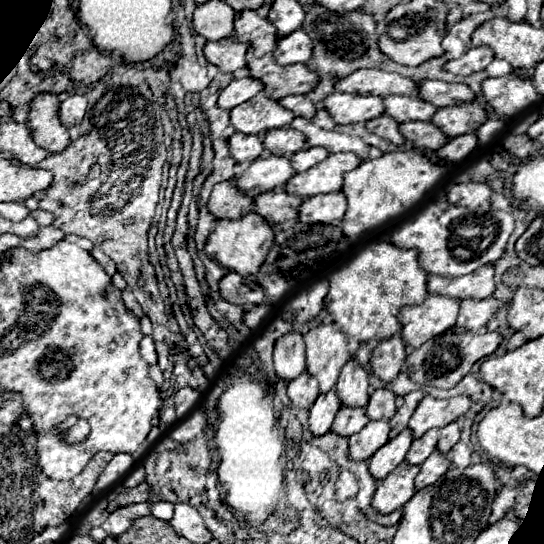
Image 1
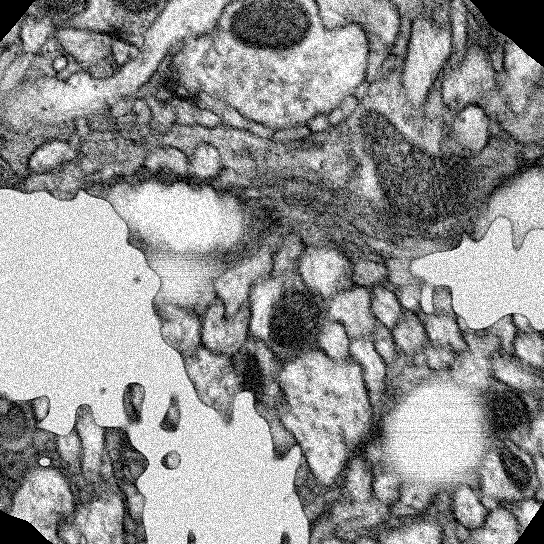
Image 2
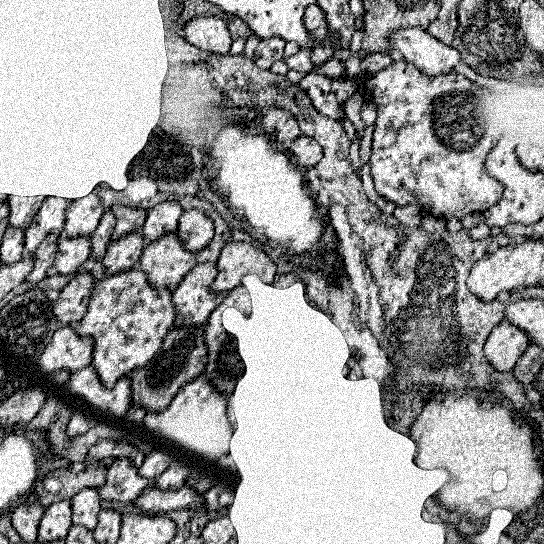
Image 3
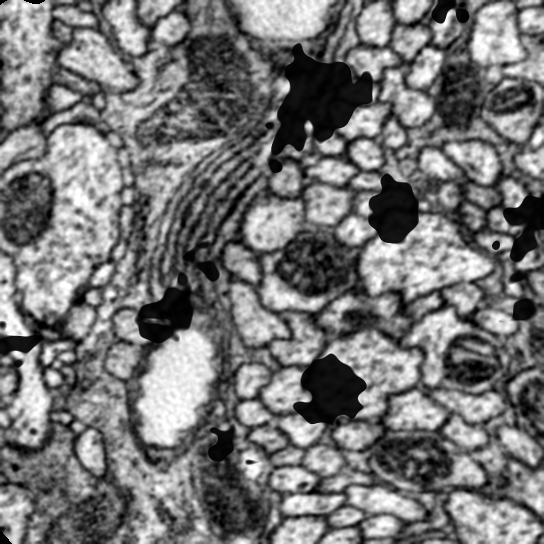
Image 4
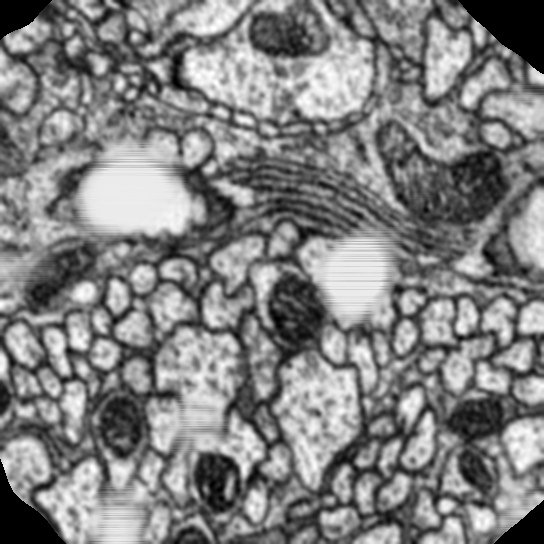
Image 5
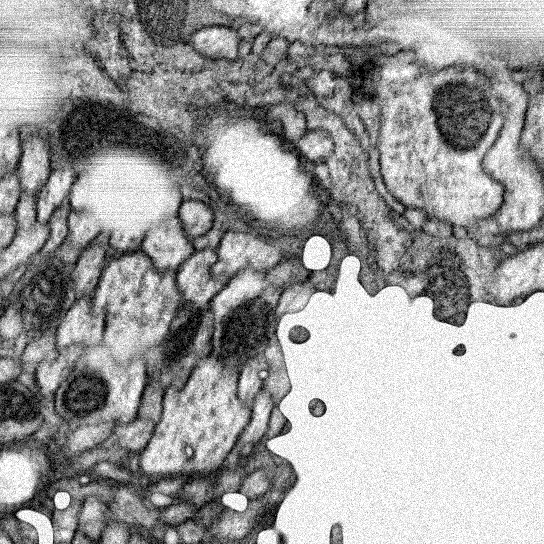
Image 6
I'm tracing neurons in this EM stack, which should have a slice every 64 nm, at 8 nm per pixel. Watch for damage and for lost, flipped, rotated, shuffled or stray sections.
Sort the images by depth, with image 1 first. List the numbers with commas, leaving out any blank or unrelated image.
1, 5, 4, 2, 6, 3

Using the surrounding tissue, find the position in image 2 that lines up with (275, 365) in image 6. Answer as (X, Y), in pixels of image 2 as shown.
(347, 319)

